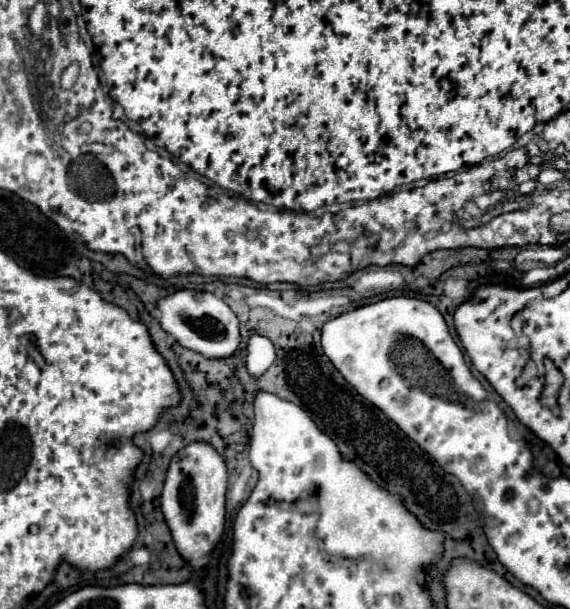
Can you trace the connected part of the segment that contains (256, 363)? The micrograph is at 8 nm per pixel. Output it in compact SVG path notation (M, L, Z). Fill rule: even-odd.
M251 330L247 342L247 372L257 380L265 374L265 370L275 362L275 346L267 336L261 336L257 330Z

